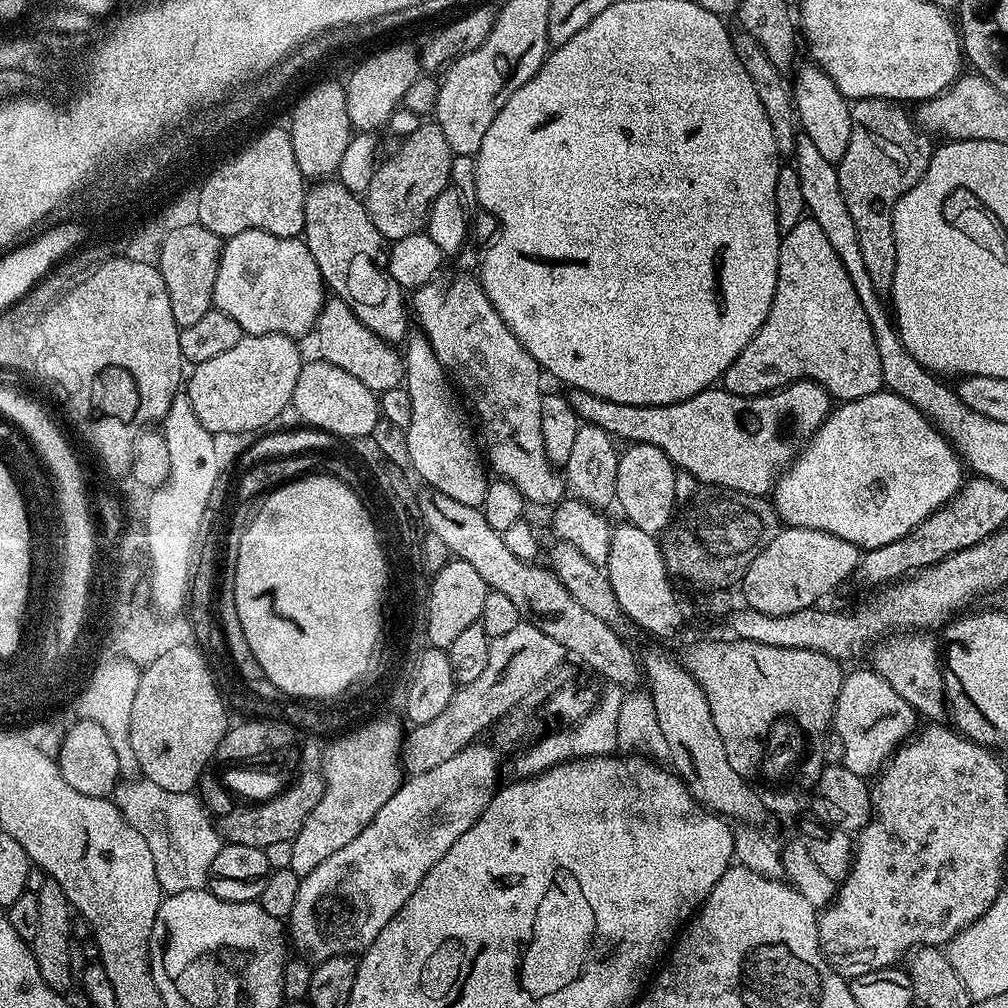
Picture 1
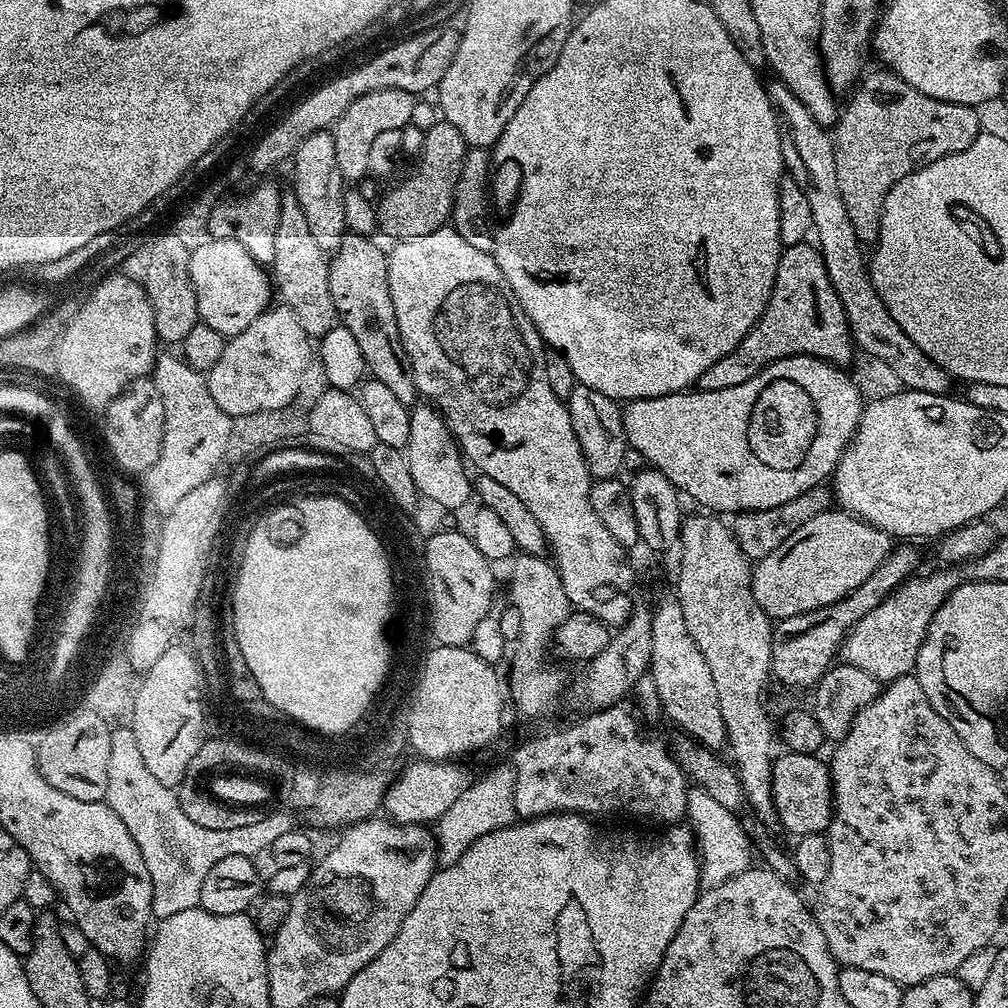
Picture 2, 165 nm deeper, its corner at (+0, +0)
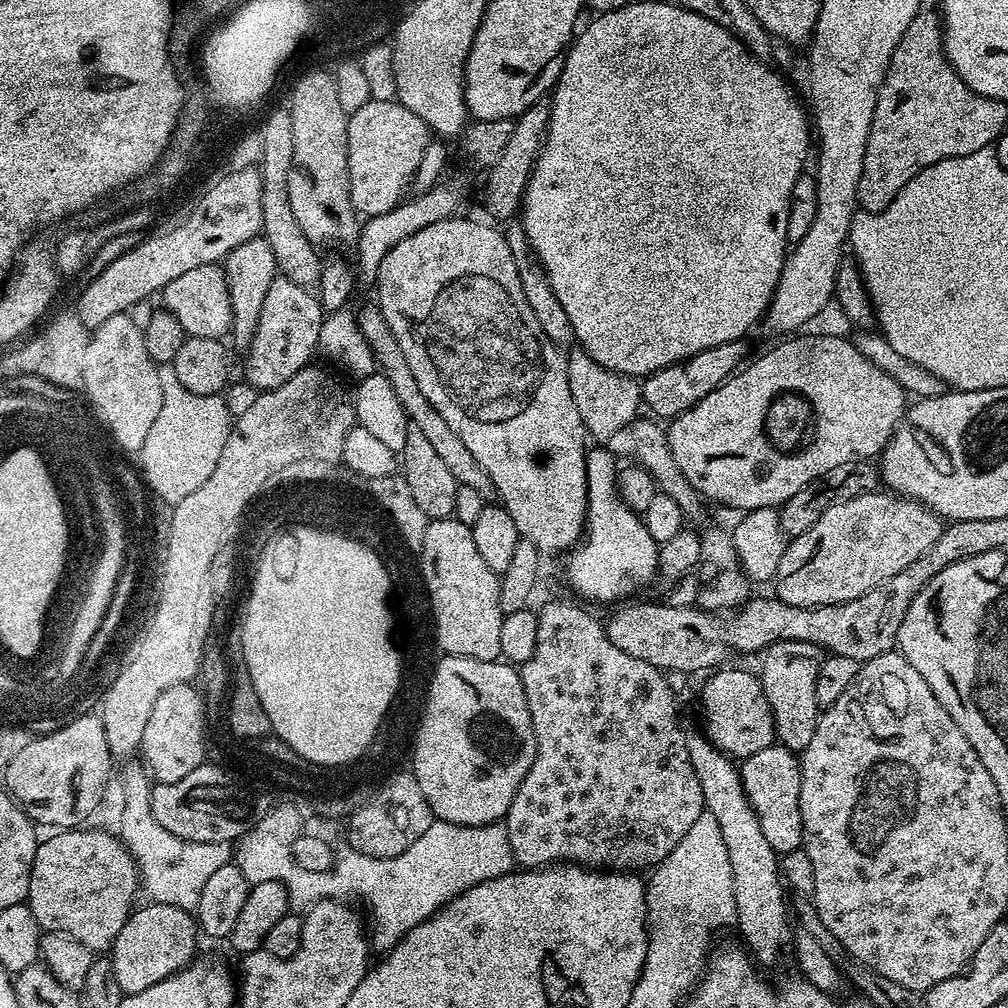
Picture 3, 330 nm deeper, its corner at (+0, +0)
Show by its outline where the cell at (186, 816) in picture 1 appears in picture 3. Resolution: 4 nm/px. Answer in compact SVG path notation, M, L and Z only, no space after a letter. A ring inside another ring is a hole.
M134 770L128 773L122 782L122 810L118 835L136 860L143 891L146 890L152 902L195 911L207 879L219 867L233 859L233 845L190 842L163 829L152 812L151 781L142 770L141 772Z

